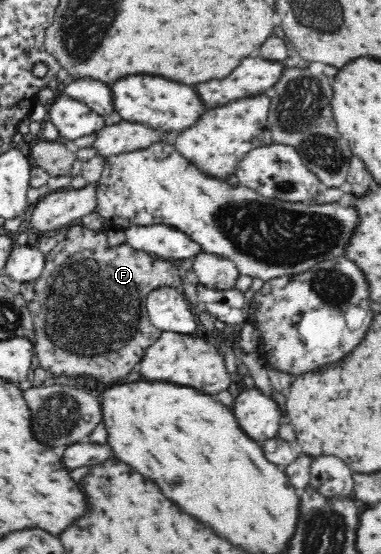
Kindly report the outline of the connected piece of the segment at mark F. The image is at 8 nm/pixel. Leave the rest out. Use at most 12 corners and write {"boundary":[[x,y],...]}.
{"boundary":[[71,227],[21,284],[49,376],[120,384],[183,271]]}

